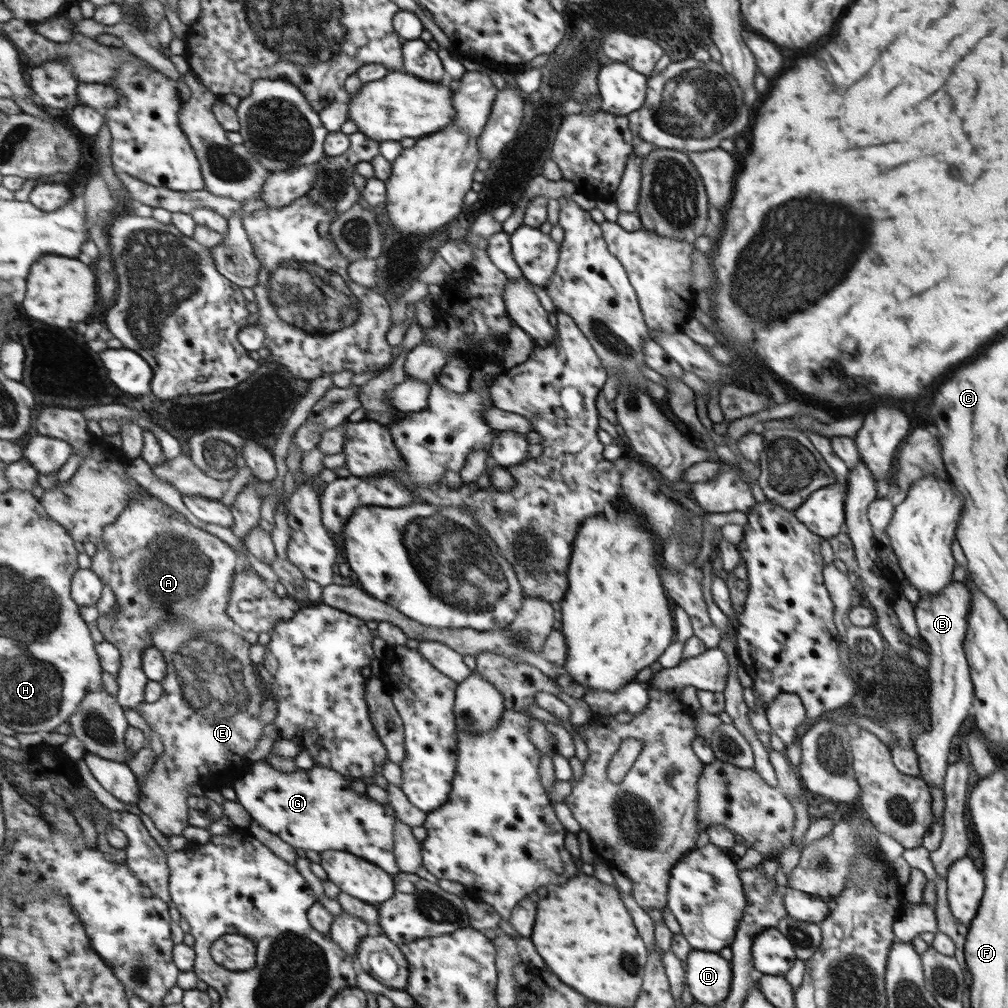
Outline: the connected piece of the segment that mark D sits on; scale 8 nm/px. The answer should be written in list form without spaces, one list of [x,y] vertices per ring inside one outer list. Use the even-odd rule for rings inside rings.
[[[692,949],[685,959],[684,976],[693,1000],[706,1007],[724,1000],[730,991],[729,964],[713,952]]]

